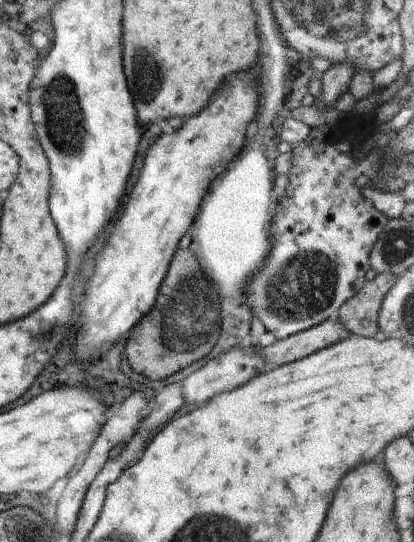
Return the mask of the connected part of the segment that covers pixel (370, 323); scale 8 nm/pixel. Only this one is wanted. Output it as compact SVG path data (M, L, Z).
M379 273L338 309L338 321L351 334L374 338L380 330L378 315L387 292L398 280L393 273Z

